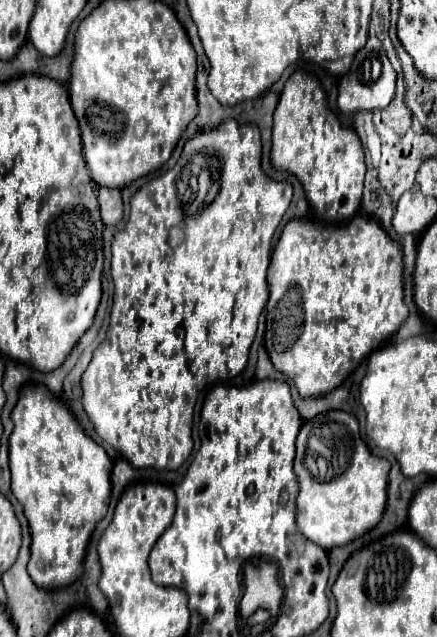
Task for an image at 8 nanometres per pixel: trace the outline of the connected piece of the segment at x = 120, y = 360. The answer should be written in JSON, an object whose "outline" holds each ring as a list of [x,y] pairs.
{"outline":[[[235,120],[223,122],[217,130],[199,132],[193,140],[187,140],[181,158],[177,164],[167,170],[163,176],[157,176],[149,182],[149,186],[139,188],[131,196],[131,212],[129,220],[121,234],[113,238],[113,260],[111,260],[111,274],[115,282],[115,296],[111,308],[111,324],[107,330],[105,340],[95,350],[85,374],[83,374],[83,410],[87,412],[89,420],[95,426],[95,432],[113,446],[119,454],[123,454],[131,466],[135,468],[157,468],[157,470],[179,470],[183,462],[189,458],[193,450],[191,440],[191,414],[197,402],[199,392],[215,382],[225,382],[235,378],[247,364],[249,348],[257,332],[257,320],[263,312],[267,298],[269,298],[269,284],[267,272],[271,262],[271,242],[273,234],[289,208],[293,196],[293,188],[287,182],[275,182],[267,178],[261,170],[261,136],[259,128],[253,124],[239,124]]]}

